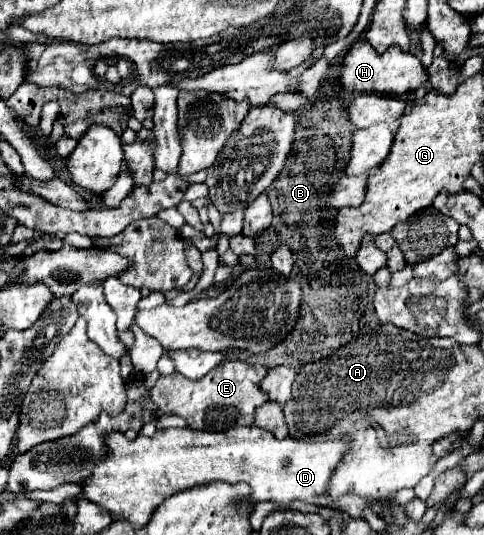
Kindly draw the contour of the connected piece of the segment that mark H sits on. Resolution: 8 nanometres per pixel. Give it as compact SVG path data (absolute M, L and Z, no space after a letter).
M359 41L351 45L349 53L345 55L339 71L339 81L349 93L403 95L427 83L427 75L421 71L421 61L411 53L403 53L399 47L391 47L383 55L379 55L367 41Z

